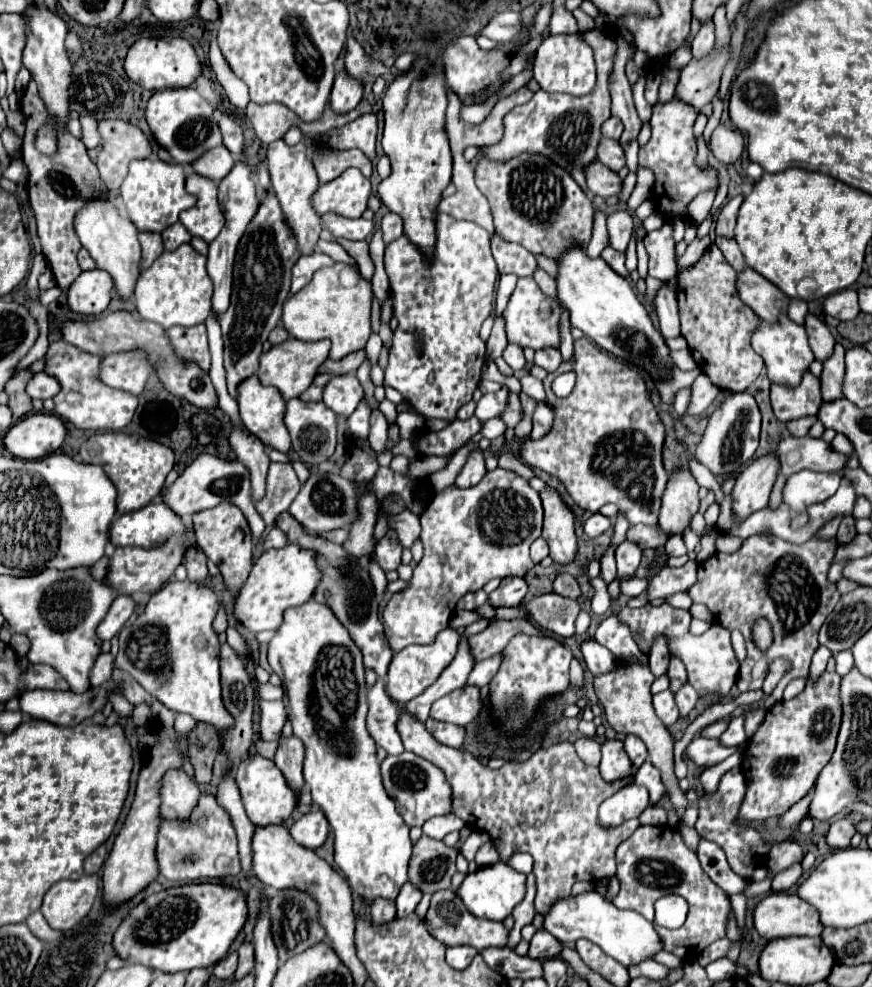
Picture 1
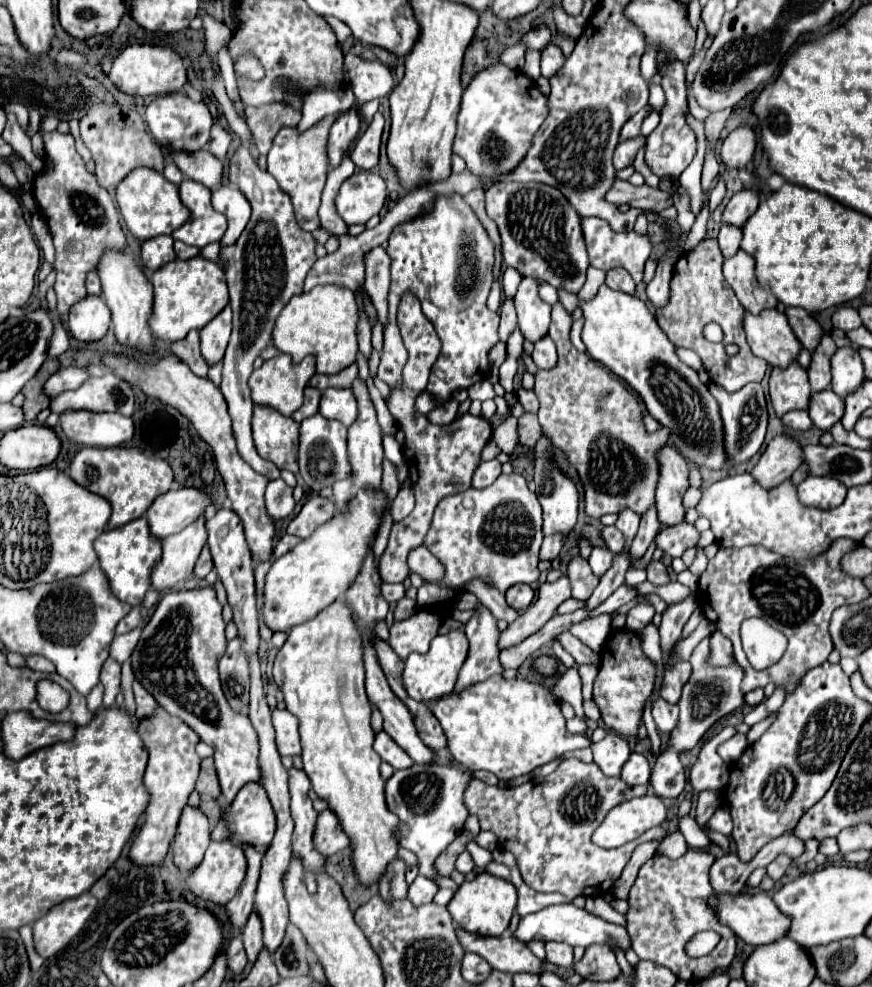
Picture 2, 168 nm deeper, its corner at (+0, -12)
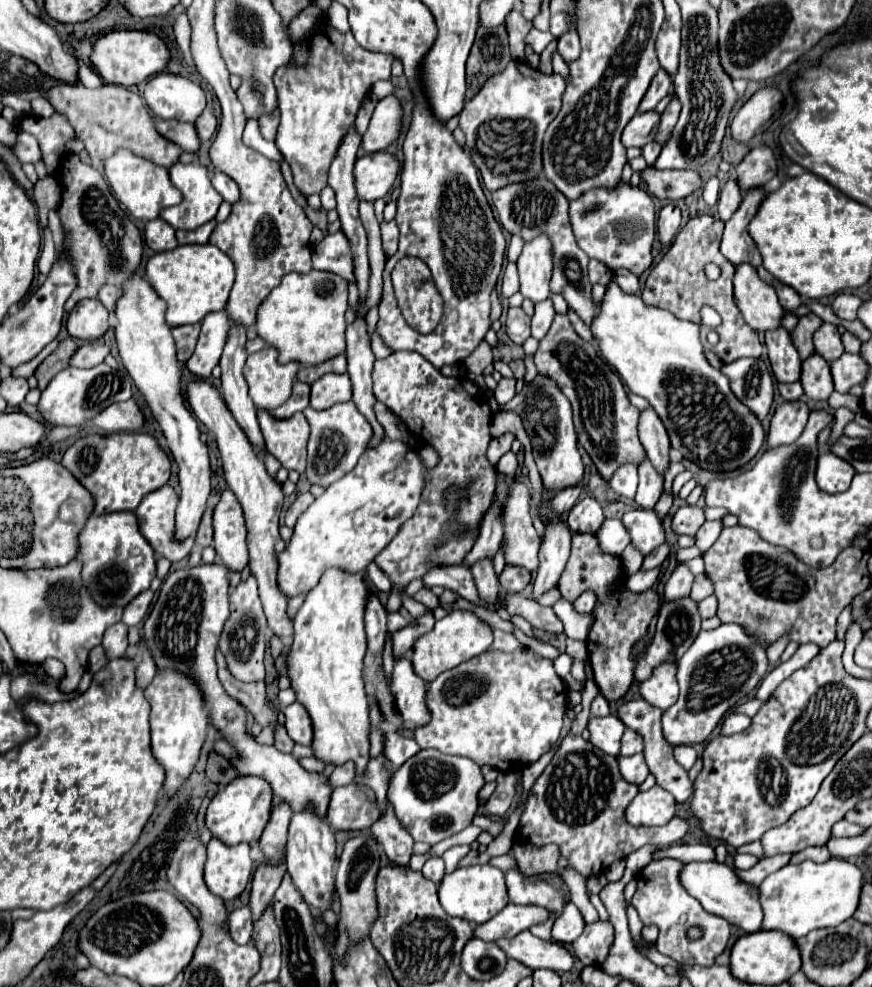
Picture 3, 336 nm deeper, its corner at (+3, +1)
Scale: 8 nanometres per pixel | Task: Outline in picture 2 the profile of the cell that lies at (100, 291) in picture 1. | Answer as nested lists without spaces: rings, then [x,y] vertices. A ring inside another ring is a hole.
[[[87,295],[69,309],[69,331],[77,341],[99,341],[109,329],[111,311],[99,295]]]

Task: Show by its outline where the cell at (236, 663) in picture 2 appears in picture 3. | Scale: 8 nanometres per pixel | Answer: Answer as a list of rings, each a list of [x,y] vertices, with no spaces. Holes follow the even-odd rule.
[[[250,574],[244,582],[240,582],[234,592],[230,594],[230,618],[224,624],[222,636],[220,636],[220,650],[226,656],[228,670],[234,678],[240,678],[242,682],[260,682],[264,680],[264,648],[268,638],[268,624],[266,616],[262,612],[262,604],[258,598],[258,586],[256,578]]]

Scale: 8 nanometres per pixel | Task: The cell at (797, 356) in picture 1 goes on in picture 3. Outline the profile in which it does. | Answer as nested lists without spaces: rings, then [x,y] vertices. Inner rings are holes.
[[[750,264],[736,266],[734,274],[734,300],[744,320],[756,330],[766,332],[780,326],[784,314],[774,288],[760,280],[758,272]]]

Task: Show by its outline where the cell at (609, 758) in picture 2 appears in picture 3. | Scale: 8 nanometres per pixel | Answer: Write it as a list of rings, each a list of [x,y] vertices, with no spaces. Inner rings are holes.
[[[590,716],[588,730],[590,730],[590,742],[598,746],[602,752],[618,756],[620,754],[620,740],[624,734],[624,724],[614,716]]]

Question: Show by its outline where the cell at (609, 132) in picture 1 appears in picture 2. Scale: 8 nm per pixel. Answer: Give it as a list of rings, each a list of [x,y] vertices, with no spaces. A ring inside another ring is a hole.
[[[647,107],[643,109],[643,111],[639,111],[639,113],[635,113],[625,125],[623,125],[623,129],[621,129],[621,135],[619,135],[619,139],[621,141],[625,141],[625,139],[633,139],[633,137],[637,137],[639,135],[639,127],[641,127],[641,121],[643,121],[643,117],[647,115]]]

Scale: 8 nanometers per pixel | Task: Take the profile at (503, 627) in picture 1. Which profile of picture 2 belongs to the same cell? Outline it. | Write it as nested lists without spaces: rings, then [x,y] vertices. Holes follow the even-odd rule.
[[[567,575],[557,579],[555,583],[543,583],[539,587],[537,601],[529,605],[527,611],[523,611],[505,631],[501,631],[497,647],[499,651],[509,649],[521,641],[525,641],[529,635],[537,633],[549,617],[555,615],[557,607],[571,597],[571,583]]]

